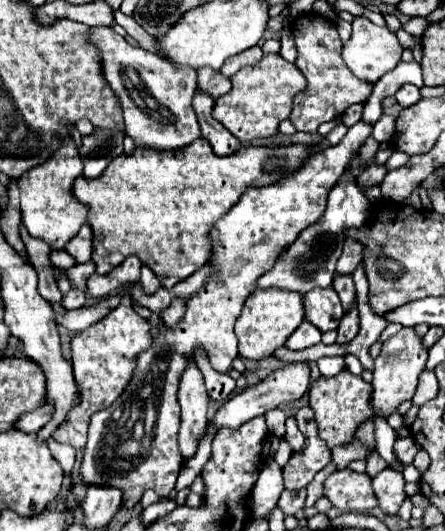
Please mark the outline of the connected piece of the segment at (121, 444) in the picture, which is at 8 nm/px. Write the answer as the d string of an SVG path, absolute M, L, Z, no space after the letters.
M357 121L353 127L349 127L349 131L341 143L319 151L291 177L281 179L279 183L273 183L265 189L263 187L247 189L247 193L241 197L241 201L237 201L237 205L233 205L233 209L213 225L211 239L213 239L213 263L215 263L217 275L213 275L201 291L193 293L193 297L187 301L187 313L179 321L179 325L173 329L169 329L169 327L163 329L153 339L153 345L147 351L139 353L135 375L133 375L131 383L127 385L125 393L111 407L107 407L105 411L97 411L91 417L89 439L87 439L87 447L83 453L83 465L81 465L81 475L87 485L121 487L125 507L137 505L145 489L153 489L159 497L167 497L175 489L175 481L177 481L179 469L183 465L183 457L181 457L179 441L177 441L177 431L181 425L179 423L179 405L177 405L177 385L179 385L179 375L187 363L185 357L187 359L193 357L193 349L203 347L207 351L207 357L209 357L215 371L225 373L231 367L231 361L237 357L237 337L233 333L233 325L241 313L243 301L255 289L257 277L261 277L267 269L273 267L281 249L289 247L297 239L299 231L313 225L323 215L329 189L333 189L337 179L343 175L347 163L351 161L353 155L359 153L359 147L365 143L365 139L371 135L371 131L373 131L373 125L365 125L365 121Z

